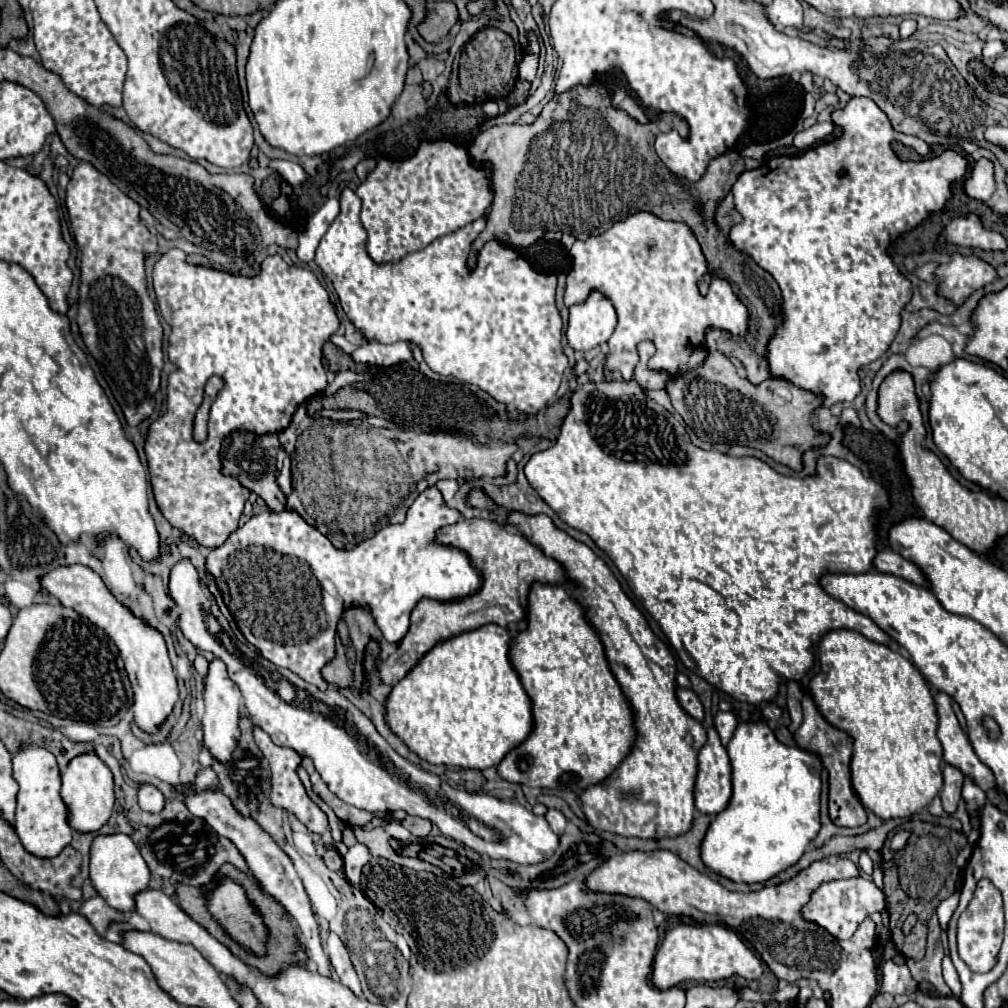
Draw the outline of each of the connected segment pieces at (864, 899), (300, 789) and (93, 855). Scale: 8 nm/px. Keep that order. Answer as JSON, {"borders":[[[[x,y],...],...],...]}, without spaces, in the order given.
{"borders":[[[[856,877],[856,879],[828,881],[828,883],[822,883],[818,889],[814,889],[814,893],[810,895],[810,901],[802,905],[802,919],[816,923],[818,927],[826,929],[832,937],[850,939],[852,933],[868,915],[884,909],[886,909],[884,893],[874,885],[874,881]]],[[[254,727],[254,739],[256,739],[258,747],[262,749],[264,757],[270,761],[270,767],[272,767],[272,793],[270,793],[272,803],[274,803],[276,807],[282,807],[282,809],[294,813],[312,833],[322,835],[324,831],[328,831],[328,819],[326,819],[326,815],[324,815],[324,813],[320,811],[320,807],[314,805],[312,799],[306,795],[306,789],[304,789],[304,785],[302,785],[302,781],[300,781],[300,777],[298,777],[298,773],[296,773],[296,769],[298,769],[298,765],[300,765],[300,755],[294,753],[292,749],[288,749],[288,747],[278,747],[278,745],[274,745],[274,743],[270,741],[270,737],[268,737],[260,727]]],[[[126,833],[96,835],[90,849],[90,881],[96,893],[118,911],[134,911],[134,895],[148,887],[150,869]]]]}

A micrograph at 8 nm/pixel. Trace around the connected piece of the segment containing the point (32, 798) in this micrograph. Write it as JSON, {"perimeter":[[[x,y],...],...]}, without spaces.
{"perimeter":[[[22,743],[18,747],[18,751],[12,757],[12,765],[14,765],[14,781],[20,785],[18,789],[18,807],[16,807],[16,817],[14,817],[14,829],[24,845],[24,849],[36,857],[56,857],[66,845],[70,845],[74,829],[70,827],[70,817],[68,817],[68,809],[66,803],[60,797],[60,771],[58,771],[58,763],[54,759],[54,755],[42,747],[36,745],[26,745]]]}

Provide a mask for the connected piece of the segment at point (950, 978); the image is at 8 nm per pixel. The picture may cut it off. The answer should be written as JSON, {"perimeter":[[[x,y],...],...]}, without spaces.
{"perimeter":[[[944,955],[944,959],[942,959],[942,969],[944,969],[944,981],[946,981],[946,985],[952,989],[952,993],[958,997],[960,995],[960,979],[958,979],[958,973],[956,973],[956,967],[952,965],[952,961],[950,961],[950,957],[948,955]]]}

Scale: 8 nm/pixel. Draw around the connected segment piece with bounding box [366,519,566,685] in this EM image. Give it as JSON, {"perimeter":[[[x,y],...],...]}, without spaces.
{"perimeter":[[[460,519],[454,525],[446,525],[436,533],[438,545],[456,547],[468,553],[470,563],[478,569],[482,577],[482,587],[462,599],[452,601],[436,601],[436,599],[420,599],[410,615],[410,629],[406,637],[396,645],[396,651],[382,659],[382,645],[374,639],[366,645],[366,679],[380,679],[384,685],[400,681],[418,659],[432,649],[436,643],[450,639],[462,631],[472,631],[486,623],[496,623],[512,633],[526,629],[526,595],[534,581],[542,583],[564,583],[566,575],[558,561],[546,557],[536,545],[532,545],[520,533],[498,525],[488,519]]]}

